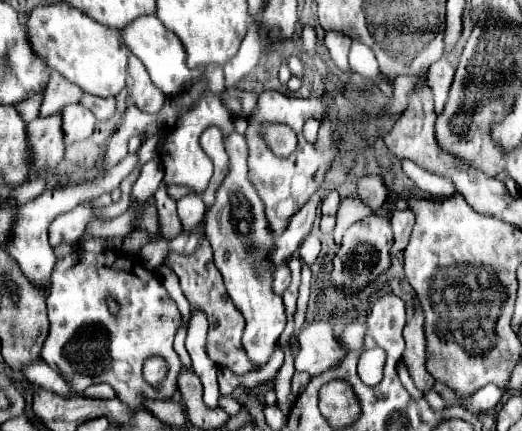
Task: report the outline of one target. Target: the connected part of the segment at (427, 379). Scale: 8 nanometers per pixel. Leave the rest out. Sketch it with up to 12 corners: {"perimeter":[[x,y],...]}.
{"perimeter":[[418,299],[404,327],[404,359],[416,387],[428,391],[434,377],[426,371],[426,339]]}

